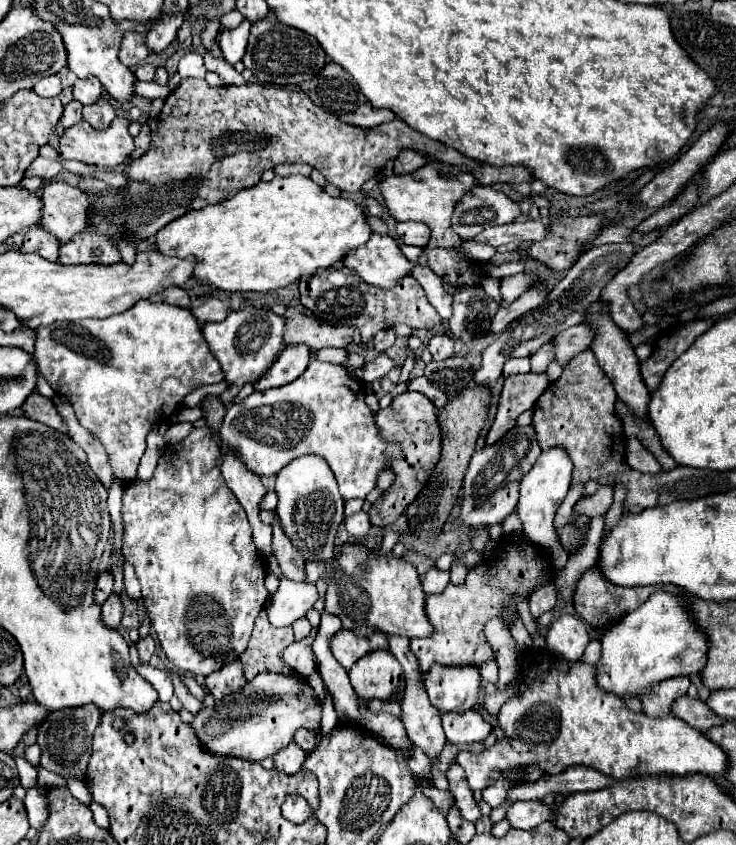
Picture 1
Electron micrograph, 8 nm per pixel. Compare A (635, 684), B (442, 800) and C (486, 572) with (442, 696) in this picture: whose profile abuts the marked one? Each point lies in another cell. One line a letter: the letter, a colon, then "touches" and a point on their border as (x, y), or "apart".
A: apart
B: apart
C: touches (448, 666)

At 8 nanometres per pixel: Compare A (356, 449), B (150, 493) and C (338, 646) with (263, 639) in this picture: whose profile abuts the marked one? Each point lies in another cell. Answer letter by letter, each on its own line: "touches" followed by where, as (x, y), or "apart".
A: apart
B: touches (251, 633)
C: apart

